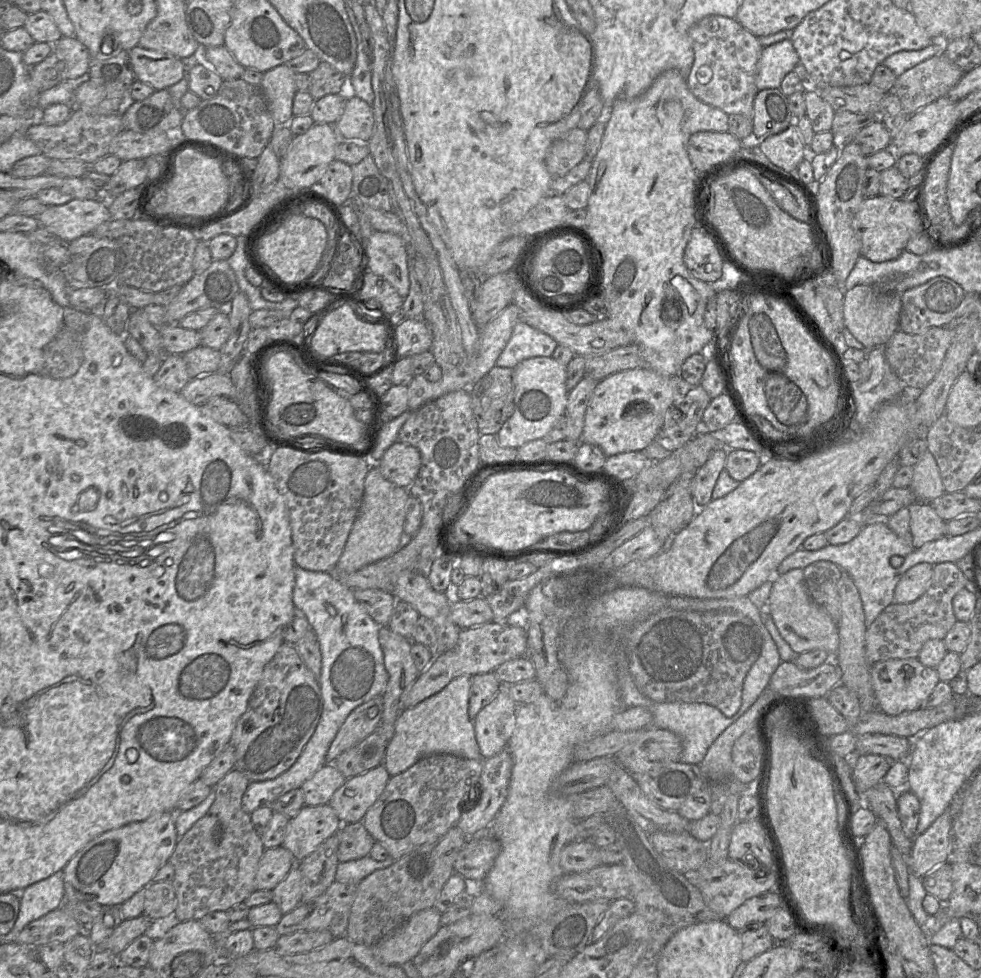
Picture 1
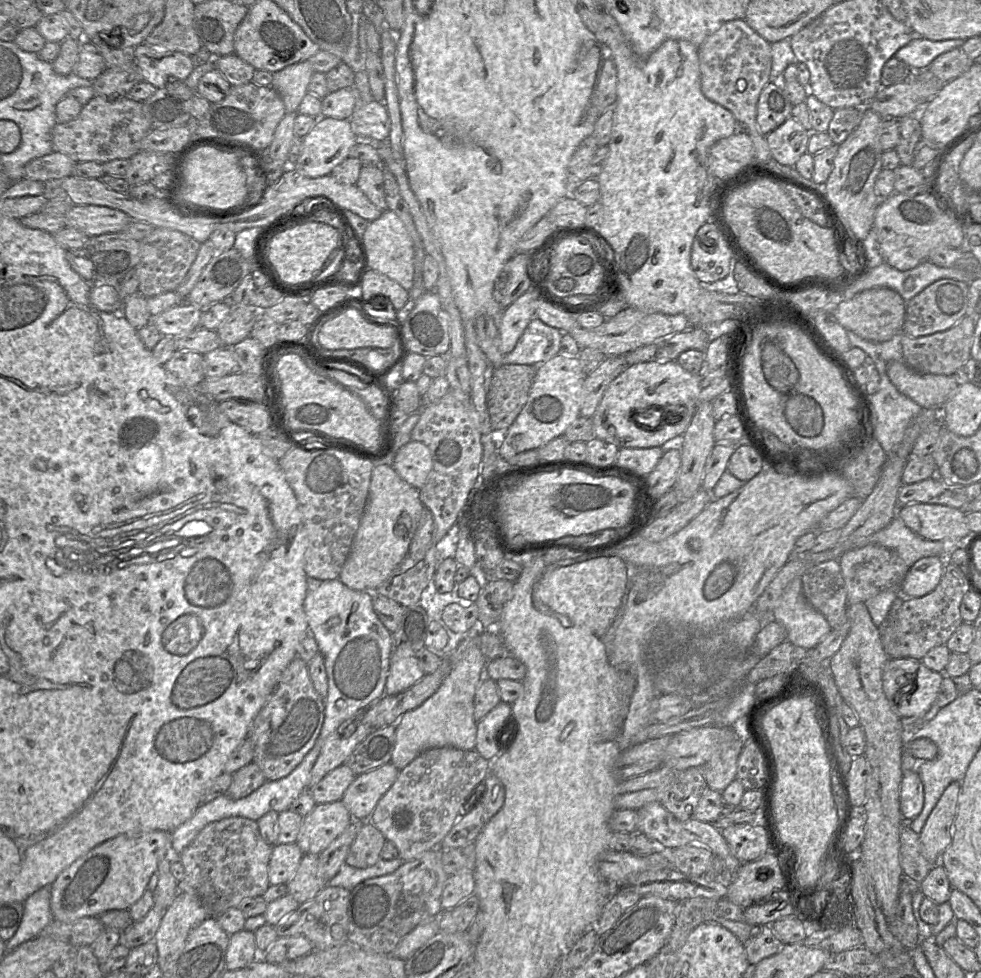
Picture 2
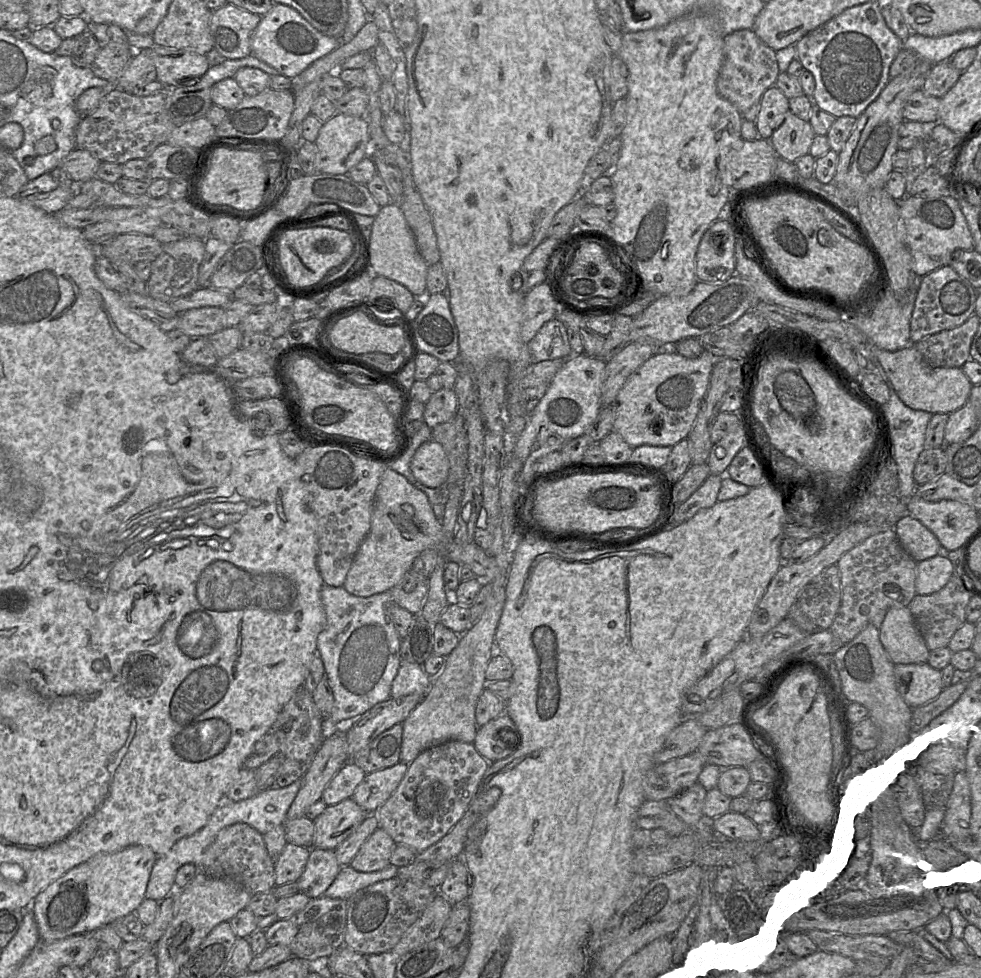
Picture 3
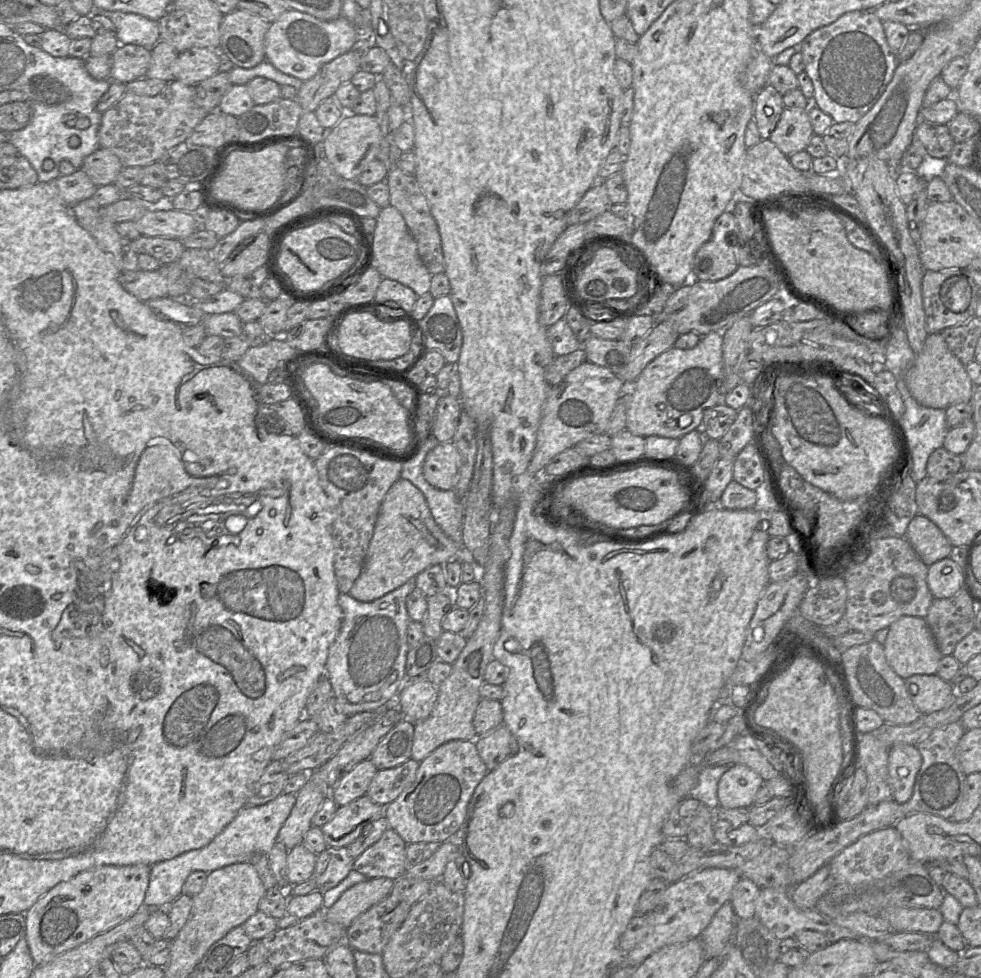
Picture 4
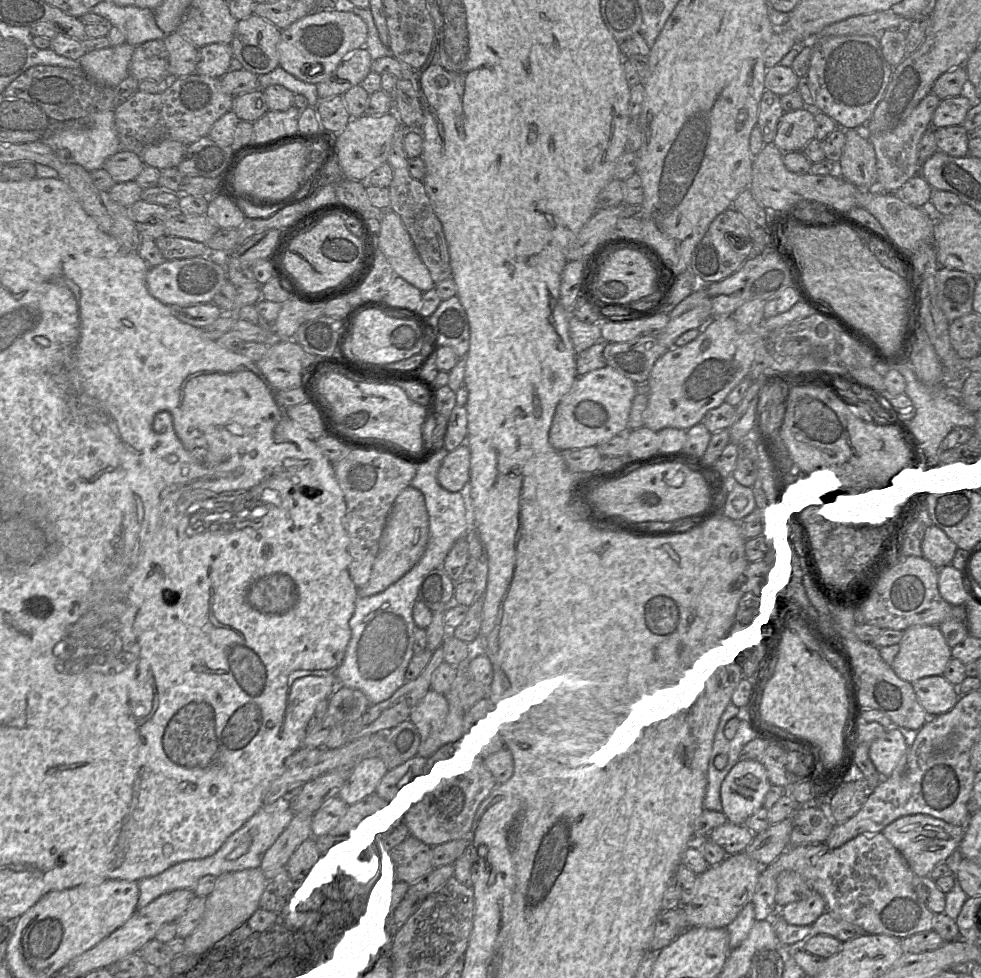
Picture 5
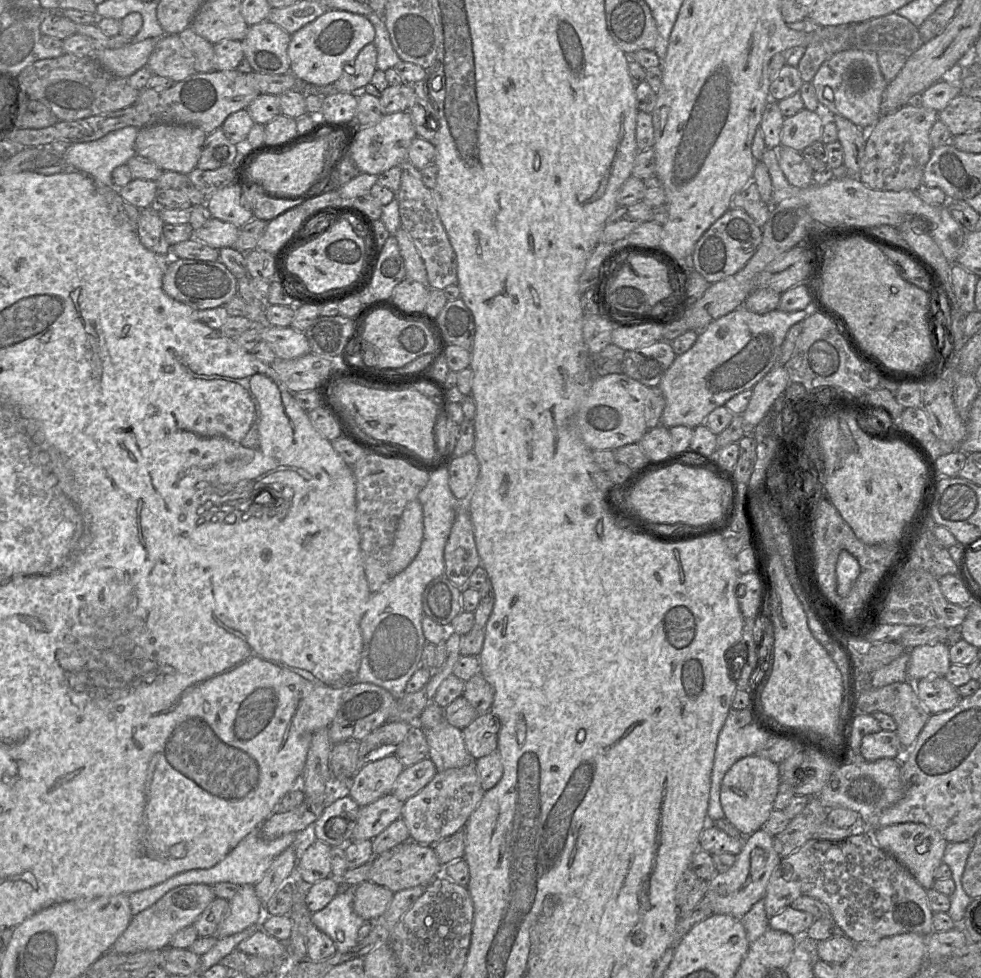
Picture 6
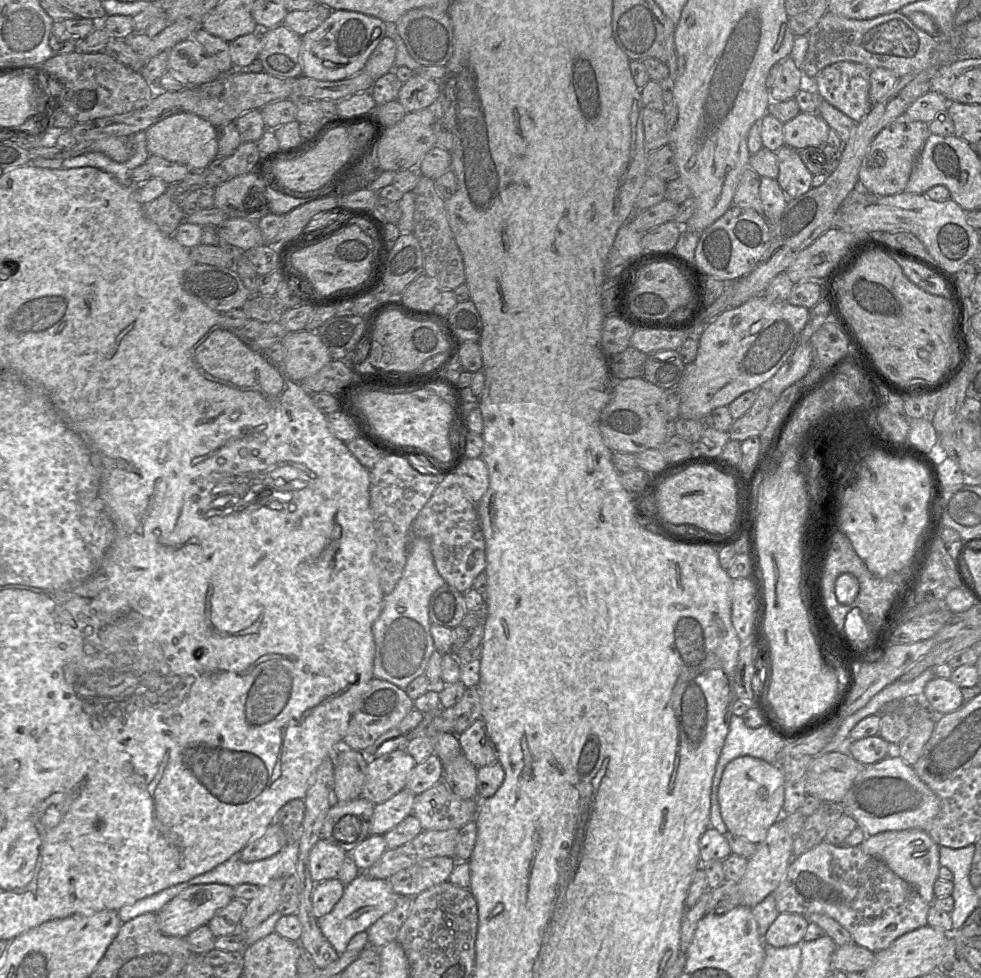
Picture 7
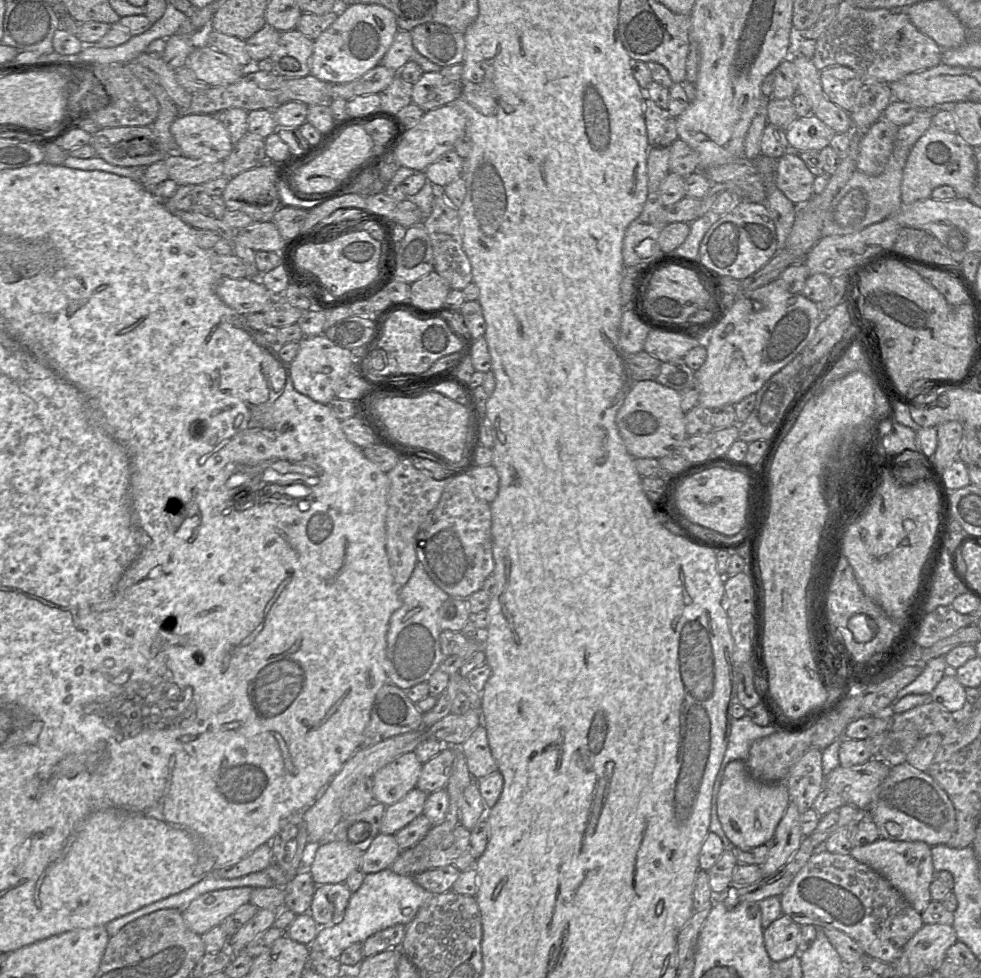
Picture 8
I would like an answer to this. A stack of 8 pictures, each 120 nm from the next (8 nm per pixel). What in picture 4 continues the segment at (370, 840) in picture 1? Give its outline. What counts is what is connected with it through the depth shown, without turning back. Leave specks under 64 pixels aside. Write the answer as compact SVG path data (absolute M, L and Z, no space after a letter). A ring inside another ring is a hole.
M389 828L376 843L354 859L353 870L367 879L383 877L396 880L407 871L406 846L403 839Z

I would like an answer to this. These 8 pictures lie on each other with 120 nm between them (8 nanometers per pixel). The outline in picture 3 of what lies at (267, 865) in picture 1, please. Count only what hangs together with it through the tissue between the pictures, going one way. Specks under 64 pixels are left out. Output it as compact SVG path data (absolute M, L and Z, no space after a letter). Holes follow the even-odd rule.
M287 843L275 862L275 884L281 886L296 882L303 874L311 848Z

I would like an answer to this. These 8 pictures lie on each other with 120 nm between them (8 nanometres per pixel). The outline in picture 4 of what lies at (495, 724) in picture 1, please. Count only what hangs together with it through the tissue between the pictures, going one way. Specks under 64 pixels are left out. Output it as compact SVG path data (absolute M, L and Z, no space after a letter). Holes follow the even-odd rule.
M502 723L497 728L475 739L478 754L491 771L518 751L518 743L511 731Z

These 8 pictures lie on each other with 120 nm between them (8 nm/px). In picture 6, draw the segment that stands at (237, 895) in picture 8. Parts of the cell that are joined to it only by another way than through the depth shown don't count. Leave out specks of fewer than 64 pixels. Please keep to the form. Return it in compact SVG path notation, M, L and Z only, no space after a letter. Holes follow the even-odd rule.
M207 884L182 885L170 890L154 905L132 917L128 927L115 941L110 951L133 954L168 947L173 936L181 929L193 925L215 898L213 887Z

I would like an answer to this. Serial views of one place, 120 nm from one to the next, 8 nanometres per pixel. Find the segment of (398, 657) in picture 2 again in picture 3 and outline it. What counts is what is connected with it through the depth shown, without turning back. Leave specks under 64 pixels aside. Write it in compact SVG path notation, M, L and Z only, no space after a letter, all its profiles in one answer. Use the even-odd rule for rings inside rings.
M401 661L398 673L392 682L391 697L399 698L411 694L427 695L434 679L423 670L423 664Z

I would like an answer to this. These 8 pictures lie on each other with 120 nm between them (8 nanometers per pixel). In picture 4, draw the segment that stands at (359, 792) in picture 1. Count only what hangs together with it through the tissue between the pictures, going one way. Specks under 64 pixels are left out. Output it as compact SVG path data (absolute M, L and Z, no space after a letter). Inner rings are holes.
M409 759L397 767L377 771L366 796L381 806L389 805L412 784L418 767L419 762Z

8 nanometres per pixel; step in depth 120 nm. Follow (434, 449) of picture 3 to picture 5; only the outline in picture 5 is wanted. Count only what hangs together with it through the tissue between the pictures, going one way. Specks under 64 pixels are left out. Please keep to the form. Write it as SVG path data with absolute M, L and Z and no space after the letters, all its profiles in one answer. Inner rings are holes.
M466 443L449 452L437 473L439 484L449 492L461 492L470 480L471 453Z

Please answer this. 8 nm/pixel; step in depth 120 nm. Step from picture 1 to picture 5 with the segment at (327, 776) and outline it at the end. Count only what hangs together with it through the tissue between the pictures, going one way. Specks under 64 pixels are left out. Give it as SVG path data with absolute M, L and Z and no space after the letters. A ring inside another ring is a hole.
M379 757L363 759L352 769L337 797L348 806L356 804L377 791L387 772L388 769Z

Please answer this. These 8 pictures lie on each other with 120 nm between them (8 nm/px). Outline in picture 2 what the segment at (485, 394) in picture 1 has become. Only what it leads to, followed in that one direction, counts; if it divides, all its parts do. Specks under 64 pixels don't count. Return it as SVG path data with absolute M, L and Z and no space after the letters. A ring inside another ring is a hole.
M506 364L495 368L487 394L493 430L508 429L527 402L539 365Z

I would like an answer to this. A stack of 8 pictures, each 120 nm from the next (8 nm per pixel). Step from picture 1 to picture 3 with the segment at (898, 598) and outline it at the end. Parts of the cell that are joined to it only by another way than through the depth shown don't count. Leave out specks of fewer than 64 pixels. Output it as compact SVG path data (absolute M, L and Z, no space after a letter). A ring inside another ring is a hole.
M936 555L917 562L915 589L919 595L933 594L942 589L954 573L948 557Z

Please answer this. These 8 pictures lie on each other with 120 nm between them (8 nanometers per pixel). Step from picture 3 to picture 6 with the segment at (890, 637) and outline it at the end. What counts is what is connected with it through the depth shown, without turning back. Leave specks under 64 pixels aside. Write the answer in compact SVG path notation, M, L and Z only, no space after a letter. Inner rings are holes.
M947 642L917 646L909 651L907 674L911 681L945 676L951 666Z

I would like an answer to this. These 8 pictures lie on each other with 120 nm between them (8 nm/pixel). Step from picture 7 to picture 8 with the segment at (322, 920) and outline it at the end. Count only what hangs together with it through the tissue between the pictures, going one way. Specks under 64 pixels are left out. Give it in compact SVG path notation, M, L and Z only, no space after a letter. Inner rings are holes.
M390 868L365 875L360 888L351 894L345 910L343 920L333 926L320 927L319 932L311 943L311 952L322 952L324 956L339 959L341 953L354 943L364 943L371 935L394 926L408 925L416 916L419 908L434 894L419 886L412 876L403 876L393 872Z

